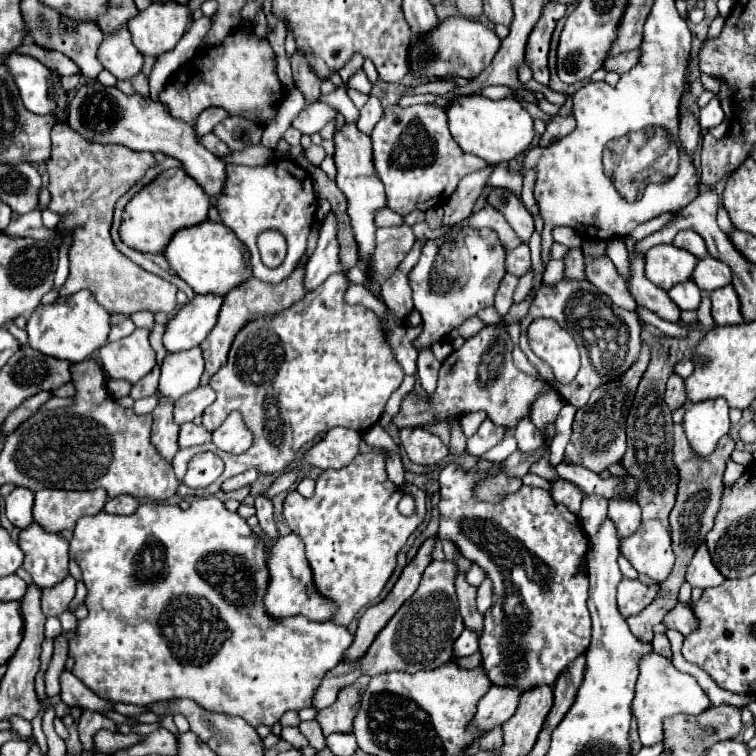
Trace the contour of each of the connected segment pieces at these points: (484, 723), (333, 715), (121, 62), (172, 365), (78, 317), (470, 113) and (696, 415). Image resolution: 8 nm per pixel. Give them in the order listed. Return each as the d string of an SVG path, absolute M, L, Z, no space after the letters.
M493 684L485 698L477 704L477 714L473 726L489 732L495 724L505 724L517 710L521 690L517 686L499 686Z
M369 676L359 678L359 682L345 686L339 692L339 698L335 704L323 708L317 716L317 722L323 728L323 734L331 732L351 732L353 730L353 720L361 708L361 696L369 684Z
M121 26L113 34L105 34L97 50L97 58L103 68L107 68L119 80L127 80L139 74L143 66L143 56L139 54L139 50L135 50L131 34L125 26Z
M201 348L169 354L161 364L159 392L171 400L177 400L189 390L195 390L199 386L201 374L203 374Z
M85 290L79 294L73 294L71 298L57 298L53 304L39 306L29 320L27 320L27 334L29 334L29 346L33 350L39 350L41 354L69 360L69 362L83 362L91 358L97 350L101 350L107 344L109 336L109 314L87 294Z
M481 94L455 96L445 108L445 114L449 122L449 132L453 140L459 144L459 148L467 154L475 154L483 158L487 164L515 160L529 148L535 136L533 118L529 116L529 112L521 106L517 98L489 100Z
M723 398L691 404L683 418L689 444L701 456L715 450L717 440L729 432L729 424L729 406Z

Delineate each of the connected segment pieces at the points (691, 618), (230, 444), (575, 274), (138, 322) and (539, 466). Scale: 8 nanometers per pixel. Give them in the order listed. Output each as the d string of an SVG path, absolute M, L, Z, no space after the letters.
M677 604L677 606L667 614L667 618L665 618L663 622L665 622L669 628L679 630L683 636L687 636L687 634L691 634L691 632L695 632L695 630L699 628L699 620L697 620L695 612L689 610L689 608L683 606L683 604Z
M231 414L231 418L227 418L223 426L213 432L213 444L219 450L241 454L251 446L251 432L243 426L243 420L239 418L239 414Z
M573 248L565 256L565 276L567 278L585 278L585 274L583 274L583 252L581 252L581 248Z
M141 310L141 312L135 312L133 316L131 316L131 320L135 322L135 326L137 328L147 328L147 330L151 330L151 326L153 326L153 314L149 312L149 310Z
M547 454L547 458L535 462L535 464L531 466L531 472L537 474L537 476L541 476L541 478L545 478L545 480L549 480L549 478L559 478L559 476L555 474L555 470L549 466L549 454Z

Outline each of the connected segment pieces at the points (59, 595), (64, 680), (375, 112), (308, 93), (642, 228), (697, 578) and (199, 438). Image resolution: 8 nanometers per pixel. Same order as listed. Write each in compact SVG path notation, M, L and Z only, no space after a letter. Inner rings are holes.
M73 576L59 582L59 586L45 588L43 590L43 614L45 616L55 616L55 618L61 616L67 610L73 596L75 596L75 580L73 580Z
M67 668L61 672L61 700L65 704L71 704L71 706L77 706L77 708L83 708L83 710L95 710L95 712L103 712L103 710L111 708L109 702L99 698L95 692L91 692Z
M369 96L367 104L359 110L359 120L357 126L361 132L371 134L371 126L375 126L375 120L379 120L379 114L383 114L383 106L377 96Z
M297 48L295 54L291 56L291 68L293 68L293 78L295 78L295 86L305 94L305 98L313 104L319 98L319 86L321 86L321 78L317 76L317 72L311 70L309 62L305 60L303 52Z
M664 213L644 224L637 226L633 232L623 237L622 240L624 242L625 238L633 238L636 242L641 241L643 238L650 236L653 232L660 230L670 222L675 217L674 213Z
M699 546L699 550L695 552L689 568L687 568L687 582L693 586L693 588L701 588L701 590L707 590L707 588L715 588L723 582L725 578L719 574L719 570L715 570L709 554L707 554L707 546Z
M185 422L179 426L179 448L197 446L211 442L211 432L207 432L203 426L195 426L193 422Z

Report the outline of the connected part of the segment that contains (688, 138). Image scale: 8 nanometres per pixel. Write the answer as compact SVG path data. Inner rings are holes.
M687 114L687 116L681 116L681 122L679 122L679 142L681 142L681 148L691 156L695 150L697 150L697 144L699 144L699 122L693 114Z

